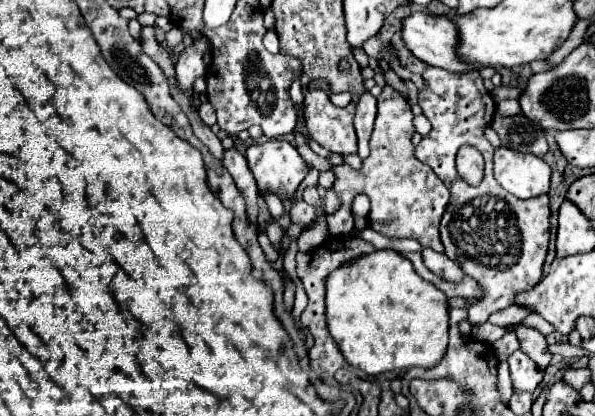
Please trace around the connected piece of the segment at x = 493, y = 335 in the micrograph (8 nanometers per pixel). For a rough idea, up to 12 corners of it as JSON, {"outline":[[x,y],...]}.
{"outline":[[487,321],[473,327],[471,337],[477,341],[501,339],[507,327],[497,327]]}

